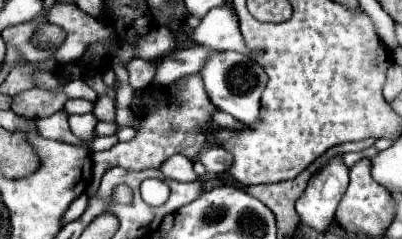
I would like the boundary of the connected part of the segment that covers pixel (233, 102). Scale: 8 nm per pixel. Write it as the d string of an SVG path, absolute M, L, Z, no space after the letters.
M231 50L215 52L213 56L209 56L209 60L205 60L199 74L203 78L205 92L217 110L231 114L233 118L245 124L253 124L259 120L259 100L269 78L265 70L253 58L241 52L231 52Z

